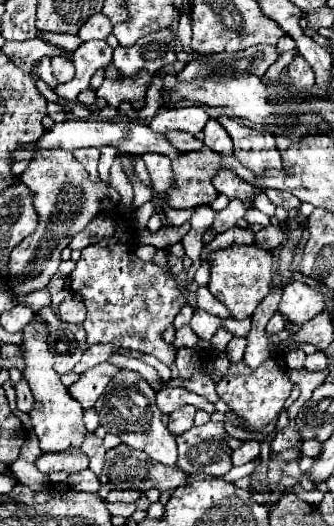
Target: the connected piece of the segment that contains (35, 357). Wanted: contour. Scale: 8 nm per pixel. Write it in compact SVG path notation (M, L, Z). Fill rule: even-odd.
M33 317L33 321L23 329L25 337L21 343L25 361L27 361L27 369L23 377L27 379L33 391L33 397L35 397L35 407L29 413L29 417L33 421L33 431L39 437L41 451L43 453L63 453L69 449L79 449L87 435L87 429L83 423L81 405L75 399L71 399L67 387L59 381L59 375L53 369L53 355L49 355L49 347L47 347L49 331L41 323L43 323L41 317Z

